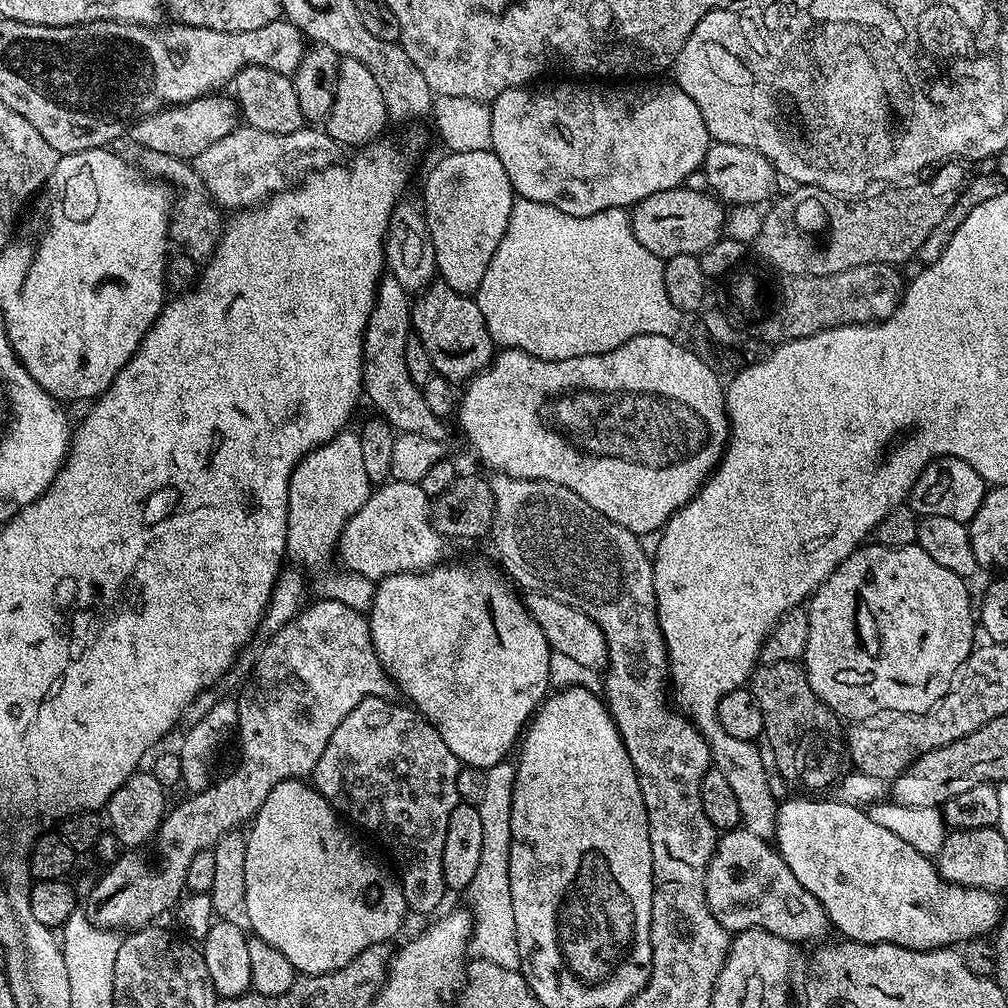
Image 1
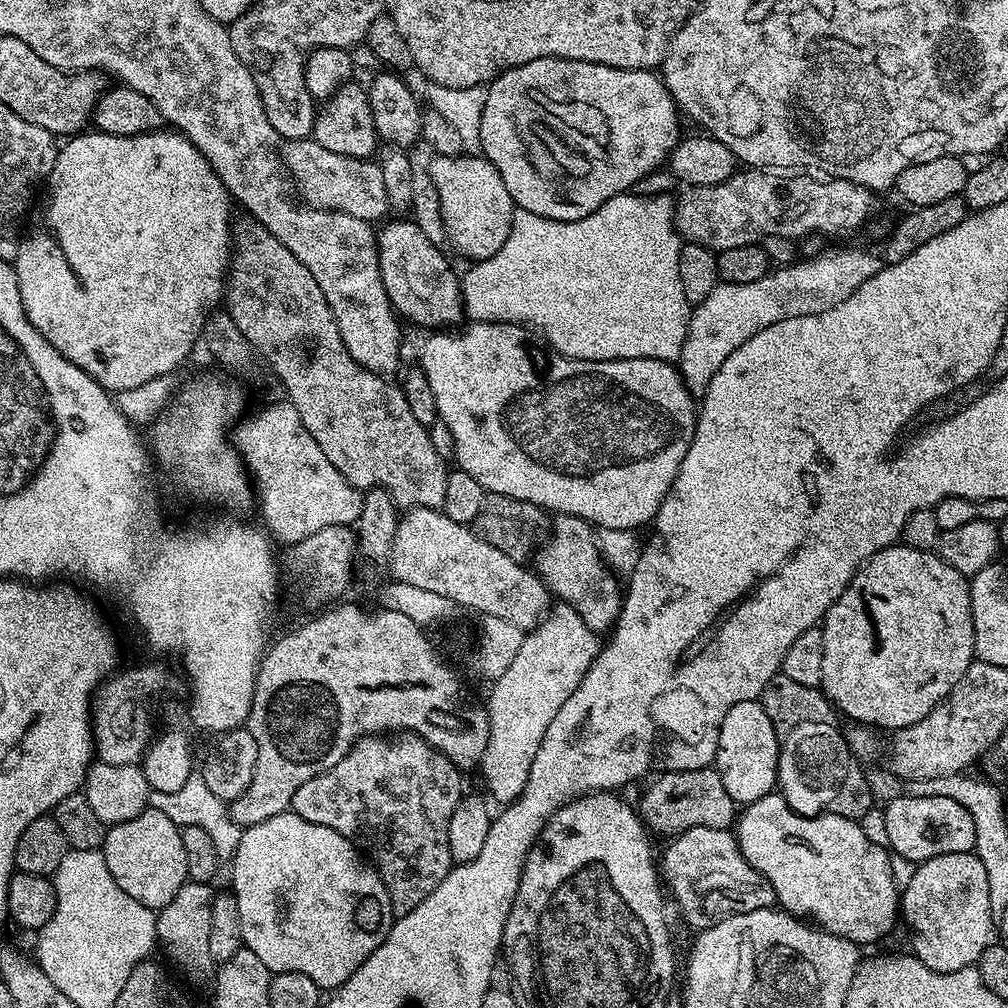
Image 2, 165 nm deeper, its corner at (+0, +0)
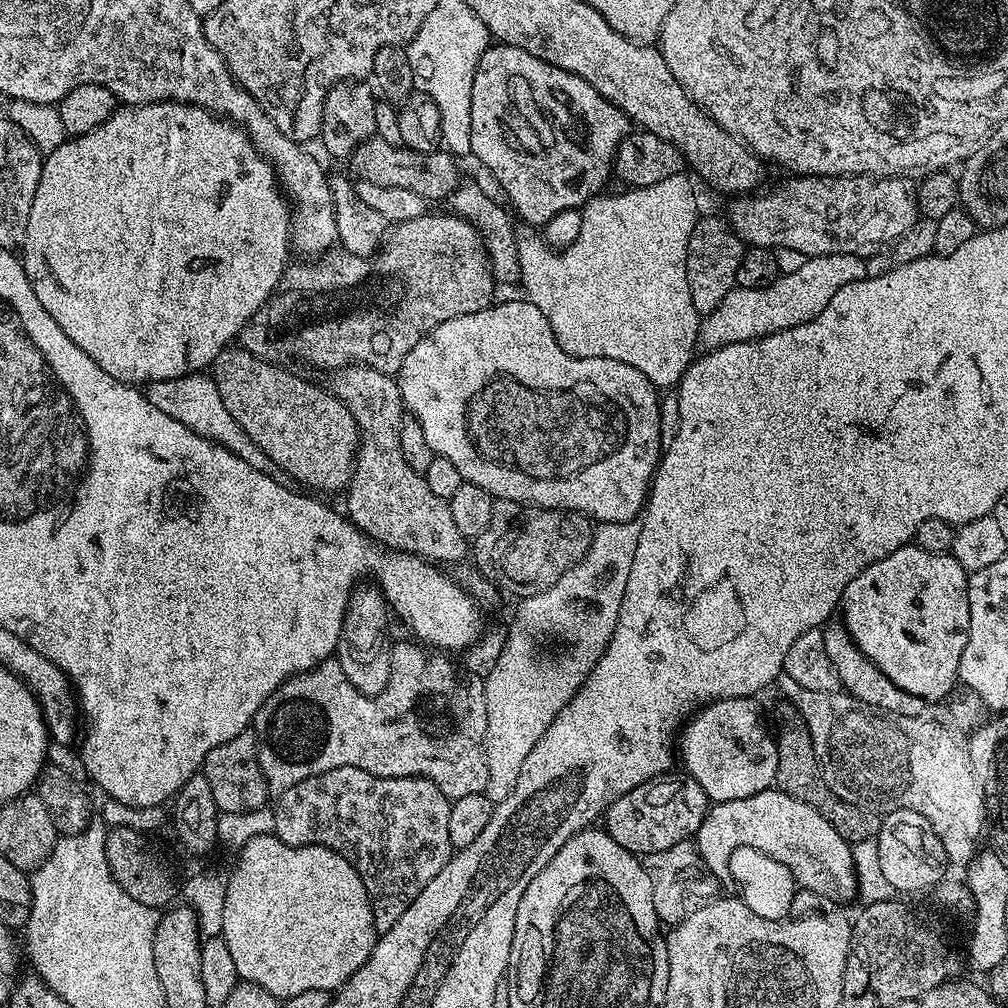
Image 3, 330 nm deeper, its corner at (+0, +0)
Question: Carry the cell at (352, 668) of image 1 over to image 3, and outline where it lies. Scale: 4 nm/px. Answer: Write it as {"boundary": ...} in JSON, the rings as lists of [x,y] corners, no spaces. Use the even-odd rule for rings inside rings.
{"boundary":[[[416,642],[411,643],[393,643],[390,682],[386,686],[386,690],[382,690],[382,694],[377,696],[363,696],[361,692],[354,690],[354,686],[350,686],[346,674],[342,674],[340,661],[335,658],[329,658],[323,660],[318,667],[310,669],[309,672],[290,677],[285,684],[278,686],[278,690],[274,690],[274,694],[270,694],[270,698],[266,698],[266,702],[262,702],[262,706],[256,711],[256,716],[252,720],[251,727],[256,733],[256,741],[260,744],[258,746],[258,762],[262,766],[262,774],[266,778],[268,791],[273,797],[281,796],[283,792],[290,790],[290,786],[298,786],[298,782],[302,782],[306,778],[314,778],[314,774],[326,774],[326,770],[338,770],[338,766],[358,766],[358,770],[366,770],[370,774],[378,774],[382,778],[421,776],[430,782],[434,782],[434,786],[438,786],[438,790],[442,790],[442,794],[446,794],[446,798],[450,802],[458,798],[466,798],[466,794],[478,794],[484,791],[486,774],[488,773],[486,770],[486,758],[484,757],[484,739],[486,738],[484,681],[481,677],[471,675],[460,668],[459,672],[444,657],[447,655],[441,654],[436,650],[429,650]]]}

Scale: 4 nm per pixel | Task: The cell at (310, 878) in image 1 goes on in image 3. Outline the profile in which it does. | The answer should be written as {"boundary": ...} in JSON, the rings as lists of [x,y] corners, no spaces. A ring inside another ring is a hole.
{"boundary":[[[274,834],[250,838],[250,840],[239,849],[238,854],[240,854],[240,857],[238,857],[236,860],[236,869],[234,869],[233,872],[229,874],[228,878],[226,877],[226,883],[224,885],[225,906],[223,907],[222,928],[220,935],[224,937],[226,946],[230,950],[230,958],[234,958],[234,966],[238,970],[240,980],[250,984],[257,984],[258,986],[262,986],[262,990],[268,990],[270,994],[274,994],[281,1001],[289,1000],[290,997],[292,997],[294,994],[303,994],[304,991],[310,990],[311,988],[314,990],[326,990],[327,992],[339,990],[340,987],[342,987],[343,984],[347,982],[347,980],[349,980],[350,977],[352,977],[358,971],[358,969],[362,967],[363,964],[365,964],[365,962],[367,962],[367,960],[370,958],[370,954],[374,950],[374,946],[376,945],[376,941],[378,939],[378,933],[376,927],[374,926],[372,903],[366,894],[366,886],[362,886],[362,878],[358,878],[358,870],[354,870],[354,866],[350,862],[346,862],[346,858],[342,858],[342,854],[338,854],[326,846],[318,846],[317,844],[311,844],[310,846],[286,846],[286,842],[282,842]]]}

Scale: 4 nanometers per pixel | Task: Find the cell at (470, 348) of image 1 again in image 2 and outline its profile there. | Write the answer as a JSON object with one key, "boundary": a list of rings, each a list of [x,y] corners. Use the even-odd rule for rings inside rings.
{"boundary":[[[396,218],[393,224],[385,223],[384,229],[379,229],[376,238],[376,248],[380,251],[380,273],[382,274],[382,286],[386,286],[386,294],[390,298],[392,307],[396,309],[397,317],[409,320],[420,328],[432,328],[428,330],[448,330],[459,325],[465,319],[464,289],[461,277],[456,276],[452,264],[443,256],[441,245],[430,242],[422,230],[411,219]]]}

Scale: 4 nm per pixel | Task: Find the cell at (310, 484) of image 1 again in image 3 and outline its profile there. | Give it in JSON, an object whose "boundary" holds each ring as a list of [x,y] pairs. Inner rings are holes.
{"boundary":[[[193,374],[182,378],[149,380],[146,385],[146,395],[157,410],[162,410],[162,414],[174,418],[174,422],[182,422],[182,426],[194,430],[194,434],[213,440],[215,444],[220,444],[226,450],[238,454],[238,458],[250,462],[250,466],[262,469],[269,467],[269,459],[260,452],[258,446],[243,432],[242,426],[226,410],[218,386],[215,385],[211,375]]]}

